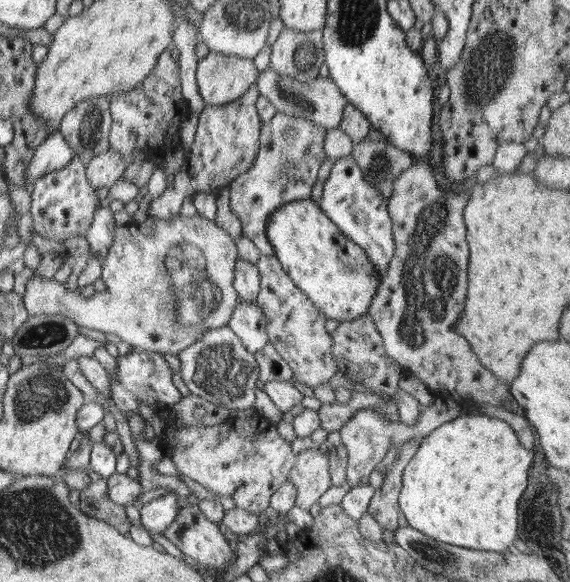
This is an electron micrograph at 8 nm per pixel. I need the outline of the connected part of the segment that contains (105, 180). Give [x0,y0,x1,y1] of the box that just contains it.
[84,148,127,188]

